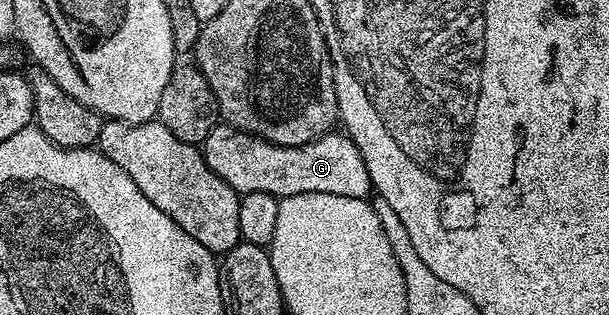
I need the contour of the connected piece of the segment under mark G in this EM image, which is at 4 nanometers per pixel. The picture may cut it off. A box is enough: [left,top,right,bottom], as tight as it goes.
[200,124,372,199]

